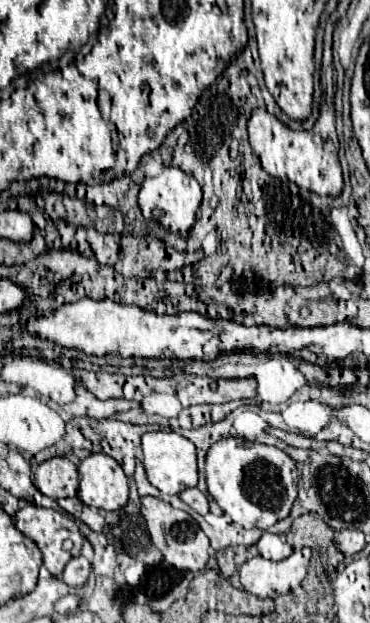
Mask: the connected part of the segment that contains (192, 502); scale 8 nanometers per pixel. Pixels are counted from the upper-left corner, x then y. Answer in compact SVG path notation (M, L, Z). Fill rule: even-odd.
M187 488L187 490L183 490L183 492L179 494L179 498L181 498L185 504L189 504L195 512L199 512L201 516L205 516L205 514L209 512L209 502L207 502L205 494L203 494L199 488Z

